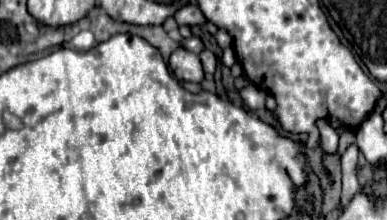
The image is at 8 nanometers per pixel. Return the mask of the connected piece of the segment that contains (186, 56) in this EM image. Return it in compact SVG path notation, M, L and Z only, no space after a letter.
M178 48L170 56L170 68L178 80L188 80L188 82L202 82L204 80L204 70L198 54Z

